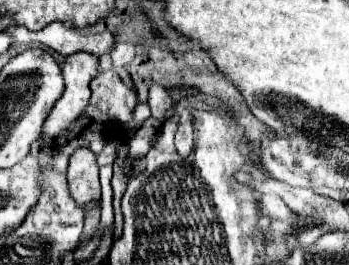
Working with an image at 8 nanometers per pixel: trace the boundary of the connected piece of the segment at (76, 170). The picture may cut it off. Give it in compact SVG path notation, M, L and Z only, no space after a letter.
M77 148L71 154L67 180L75 198L95 198L95 192L99 192L99 168L89 148Z

